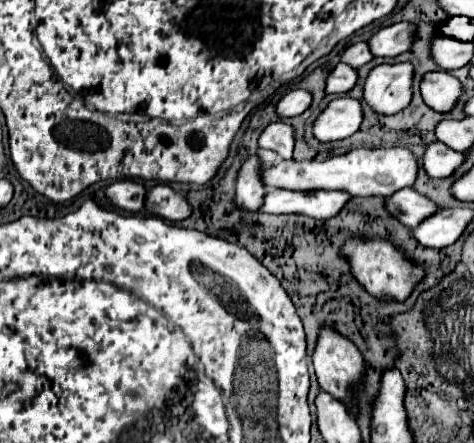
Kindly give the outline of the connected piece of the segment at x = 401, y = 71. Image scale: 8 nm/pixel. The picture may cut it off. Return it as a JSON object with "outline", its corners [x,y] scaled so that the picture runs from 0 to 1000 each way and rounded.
{"outline":[[[800,144],[791,149],[766,190],[766,226],[795,257],[838,257],[867,230],[871,212],[871,149],[850,144]]]}

